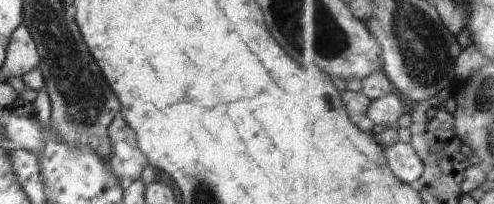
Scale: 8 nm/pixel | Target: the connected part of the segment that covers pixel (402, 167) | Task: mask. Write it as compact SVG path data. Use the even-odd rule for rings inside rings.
M396 142L388 147L389 162L394 167L394 173L404 181L413 184L424 175L425 161L412 143Z

